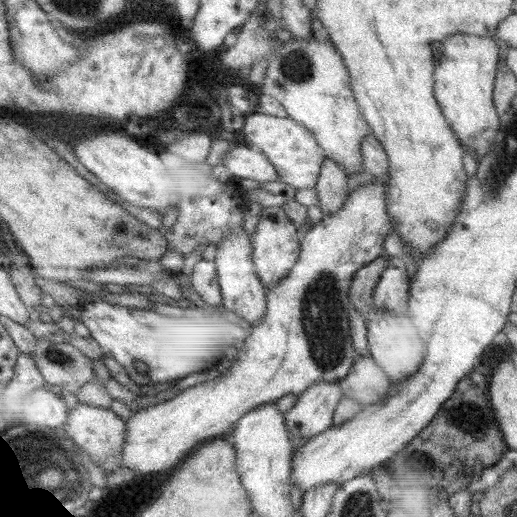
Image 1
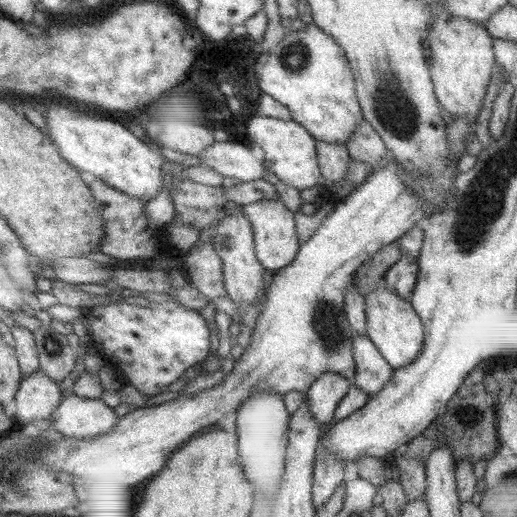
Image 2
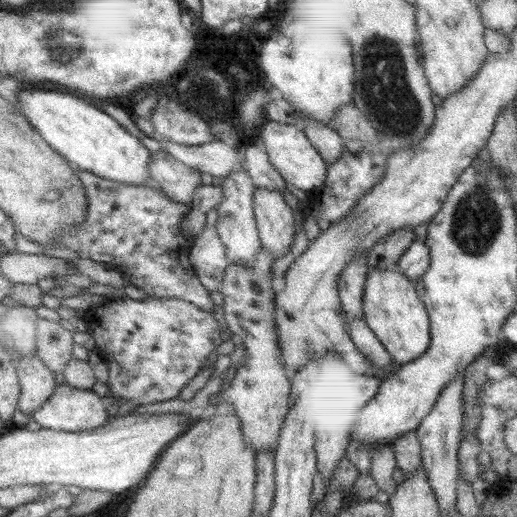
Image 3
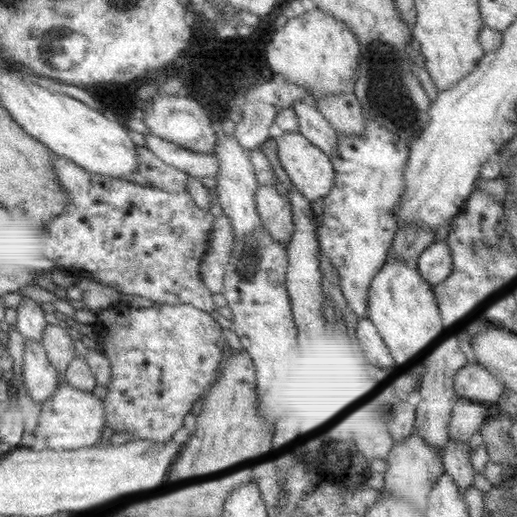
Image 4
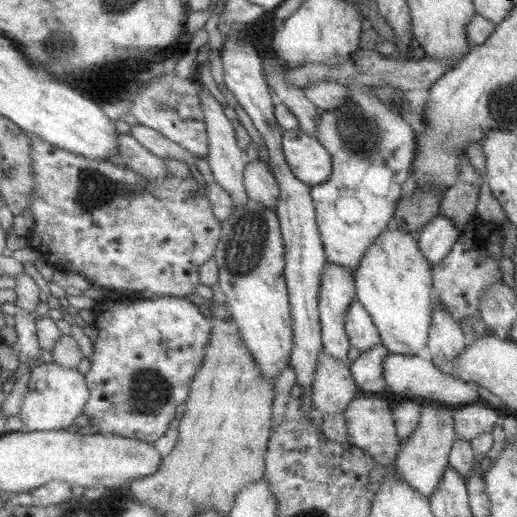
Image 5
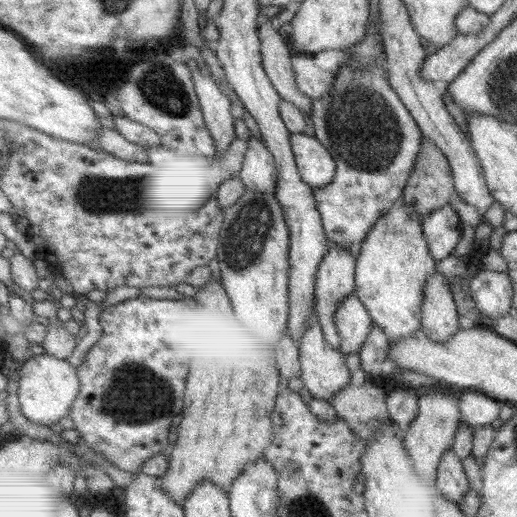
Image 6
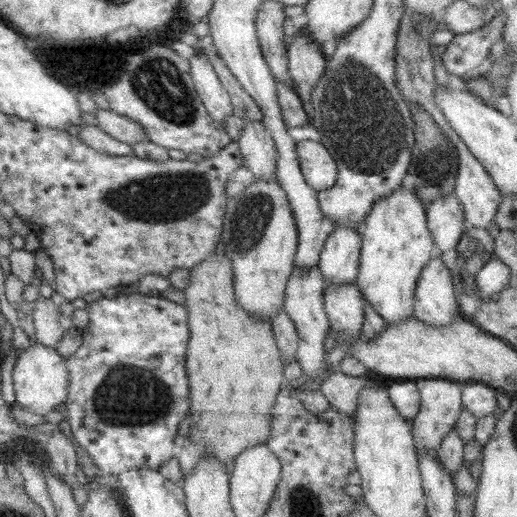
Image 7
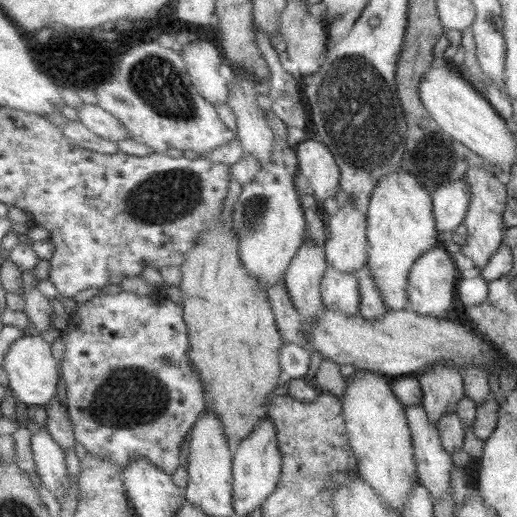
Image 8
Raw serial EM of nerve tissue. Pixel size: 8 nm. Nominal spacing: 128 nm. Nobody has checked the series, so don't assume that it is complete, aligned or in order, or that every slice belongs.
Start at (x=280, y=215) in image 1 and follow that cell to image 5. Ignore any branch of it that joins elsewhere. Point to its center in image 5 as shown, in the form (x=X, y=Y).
(x=262, y=185)

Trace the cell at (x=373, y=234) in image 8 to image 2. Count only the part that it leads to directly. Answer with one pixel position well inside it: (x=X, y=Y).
(x=393, y=325)

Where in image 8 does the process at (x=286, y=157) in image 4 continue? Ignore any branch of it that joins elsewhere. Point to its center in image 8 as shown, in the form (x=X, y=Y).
(x=315, y=161)

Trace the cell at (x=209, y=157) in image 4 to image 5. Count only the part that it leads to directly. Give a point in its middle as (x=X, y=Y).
(x=157, y=143)

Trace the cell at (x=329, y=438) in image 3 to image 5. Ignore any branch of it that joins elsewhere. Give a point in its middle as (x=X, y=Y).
(x=335, y=388)

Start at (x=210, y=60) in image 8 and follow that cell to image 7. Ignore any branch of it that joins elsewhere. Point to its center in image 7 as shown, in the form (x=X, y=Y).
(x=214, y=93)

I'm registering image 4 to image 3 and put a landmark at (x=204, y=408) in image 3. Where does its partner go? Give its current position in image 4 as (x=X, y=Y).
(x=211, y=419)

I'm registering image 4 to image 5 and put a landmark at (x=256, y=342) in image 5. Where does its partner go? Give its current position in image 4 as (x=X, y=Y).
(x=261, y=350)

